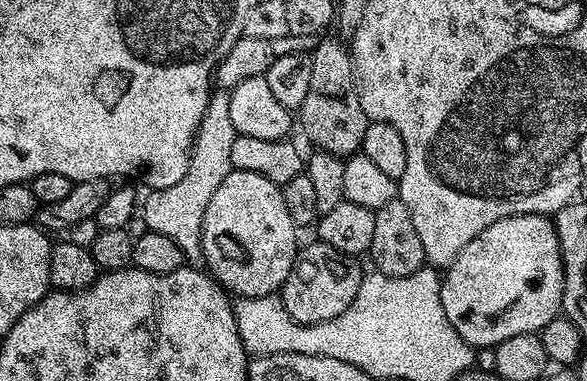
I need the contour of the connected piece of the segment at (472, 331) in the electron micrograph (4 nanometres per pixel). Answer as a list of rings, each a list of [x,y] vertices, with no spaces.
[[[544,213],[504,217],[483,231],[444,270],[443,311],[474,350],[491,349],[511,335],[540,334],[558,316],[565,286],[556,224]]]

